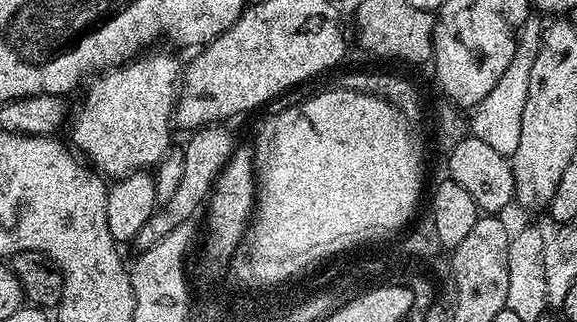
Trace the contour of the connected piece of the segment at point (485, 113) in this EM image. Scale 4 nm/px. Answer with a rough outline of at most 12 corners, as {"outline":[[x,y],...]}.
{"outline":[[531,17],[512,61],[469,116],[469,134],[507,157],[520,142],[544,27]]}

